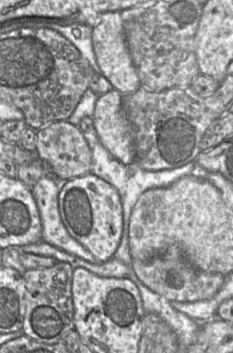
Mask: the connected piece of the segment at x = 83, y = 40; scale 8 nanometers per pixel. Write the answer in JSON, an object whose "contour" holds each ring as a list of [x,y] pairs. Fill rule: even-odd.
{"contour":[[[44,23],[48,29],[54,30],[68,39],[86,59],[95,73],[101,73],[96,61],[92,43],[92,27],[85,24],[59,25]]]}

